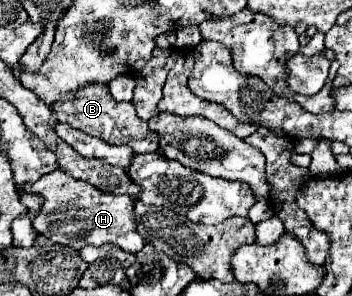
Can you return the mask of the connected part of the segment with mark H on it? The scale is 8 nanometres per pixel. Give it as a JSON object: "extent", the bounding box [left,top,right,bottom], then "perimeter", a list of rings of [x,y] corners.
{"extent":[25,169,145,253],"perimeter":[[[61,169],[43,175],[33,185],[25,185],[25,191],[41,193],[45,197],[41,213],[33,219],[33,227],[37,233],[49,237],[53,243],[61,243],[75,249],[81,249],[83,245],[113,243],[129,253],[139,253],[145,245],[145,239],[141,239],[141,235],[137,233],[135,211],[133,211],[135,201],[129,195],[103,193],[101,189],[85,181],[77,181],[69,177]]]}

